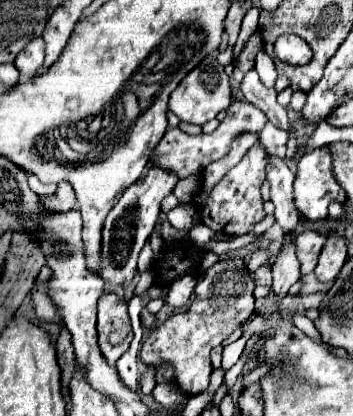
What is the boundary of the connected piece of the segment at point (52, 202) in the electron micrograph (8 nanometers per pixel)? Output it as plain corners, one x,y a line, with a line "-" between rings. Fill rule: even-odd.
60,181
56,193
52,193
52,197
38,197
40,205
44,205
44,209
48,209
48,213
66,213
70,209
76,209
76,197
74,197
74,189
70,183

